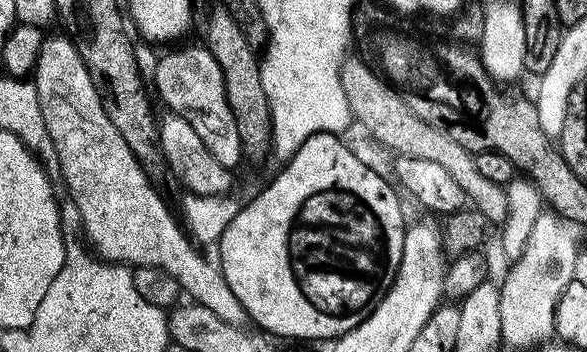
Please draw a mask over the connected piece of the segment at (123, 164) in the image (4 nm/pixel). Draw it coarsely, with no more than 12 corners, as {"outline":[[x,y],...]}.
{"outline":[[79,49],[31,81],[88,246],[246,322],[111,125]]}

